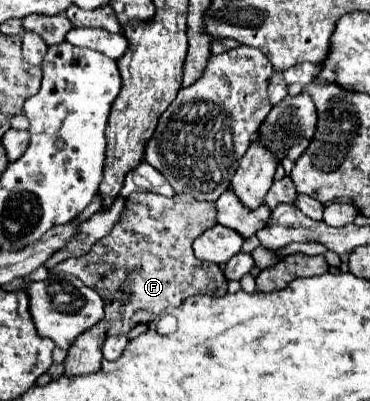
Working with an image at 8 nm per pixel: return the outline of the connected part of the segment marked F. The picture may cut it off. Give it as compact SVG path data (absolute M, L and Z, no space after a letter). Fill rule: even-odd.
M133 193L127 197L127 207L107 237L97 241L87 255L61 261L53 269L79 277L105 301L105 317L69 349L65 377L97 371L103 361L101 347L105 339L115 333L129 333L137 323L143 323L143 315L153 319L163 309L179 307L187 297L197 293L225 293L225 283L215 283L227 281L223 271L217 271L213 263L201 263L191 249L193 239L215 223L215 203L197 201L191 195L167 199L153 193Z

